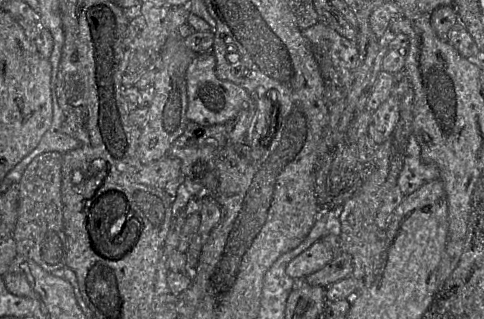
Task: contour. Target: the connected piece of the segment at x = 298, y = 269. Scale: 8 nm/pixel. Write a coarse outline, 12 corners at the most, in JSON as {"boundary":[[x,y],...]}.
{"boundary":[[318,240],[293,258],[294,281],[321,269],[333,253]]}

